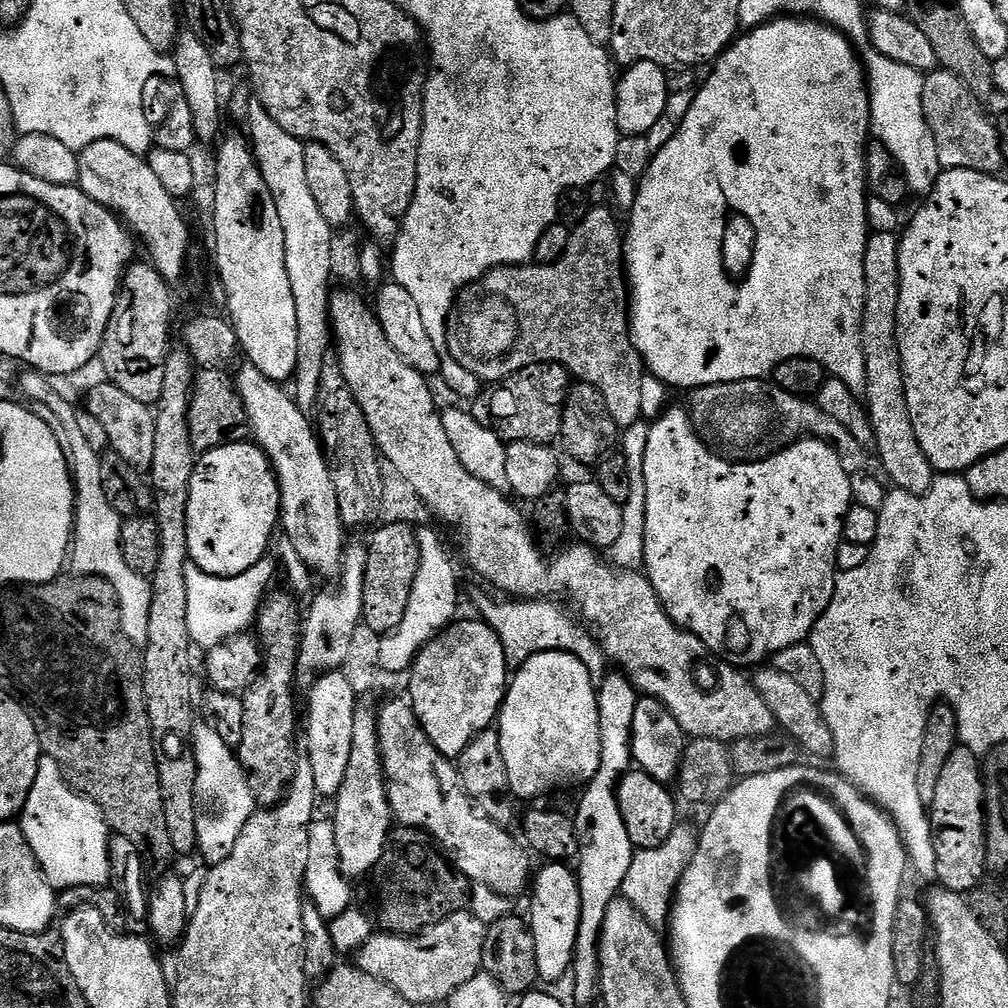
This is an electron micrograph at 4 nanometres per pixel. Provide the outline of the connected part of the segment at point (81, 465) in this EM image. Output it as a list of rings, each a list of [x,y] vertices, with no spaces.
[[[21,371],[18,392],[25,396],[25,401],[33,405],[41,404],[43,415],[52,425],[54,438],[58,438],[58,446],[62,446],[62,454],[66,458],[68,468],[72,472],[72,486],[76,489],[76,519],[74,535],[70,545],[70,568],[73,573],[81,576],[97,576],[110,586],[114,586],[114,594],[120,607],[120,621],[126,638],[137,646],[143,646],[148,637],[150,622],[150,598],[152,586],[147,576],[134,574],[130,566],[126,566],[126,558],[122,558],[120,545],[120,525],[122,517],[116,513],[114,506],[106,498],[106,490],[102,490],[102,470],[100,469],[101,454],[90,450],[83,441],[78,427],[79,411],[60,392],[52,389],[53,381],[41,372]]]

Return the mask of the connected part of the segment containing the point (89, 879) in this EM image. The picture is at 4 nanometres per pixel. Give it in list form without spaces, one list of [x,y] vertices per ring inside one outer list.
[[[41,755],[38,778],[18,817],[30,850],[40,863],[40,870],[53,889],[100,888],[112,878],[112,863],[108,857],[110,829],[100,808],[68,785],[58,762]]]

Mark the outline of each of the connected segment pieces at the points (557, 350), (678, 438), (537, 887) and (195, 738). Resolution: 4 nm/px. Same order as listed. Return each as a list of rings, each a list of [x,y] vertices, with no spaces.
[[[593,206],[588,211],[586,218],[575,225],[570,231],[570,242],[562,254],[560,260],[552,264],[508,264],[505,268],[490,270],[481,280],[466,285],[461,290],[456,302],[452,306],[452,312],[448,315],[448,350],[447,355],[458,362],[458,366],[469,369],[482,382],[499,382],[510,378],[518,370],[522,370],[531,364],[560,364],[568,371],[569,377],[575,378],[581,384],[594,386],[602,394],[606,406],[610,410],[610,418],[614,418],[617,429],[624,430],[631,424],[640,420],[640,411],[644,408],[644,376],[646,369],[644,361],[636,353],[636,347],[632,344],[630,331],[630,289],[624,271],[624,236],[622,224],[614,215],[613,209],[608,206]]]
[[[672,408],[648,432],[648,441],[644,444],[642,471],[646,482],[646,548],[643,571],[654,586],[656,596],[662,602],[672,623],[678,628],[683,628],[685,632],[697,636],[709,653],[727,660],[729,664],[741,670],[749,670],[748,668],[752,667],[755,669],[776,653],[795,644],[805,643],[811,637],[812,628],[826,610],[826,606],[830,606],[830,598],[834,594],[838,575],[835,554],[844,535],[844,516],[854,503],[853,477],[849,476],[846,470],[842,470],[842,462],[838,462],[835,450],[830,445],[823,444],[821,440],[801,438],[781,452],[766,456],[762,460],[751,462],[725,460],[723,456],[716,455],[711,448],[702,443],[685,409],[683,412],[680,408]]]
[[[550,862],[534,876],[530,893],[529,928],[534,938],[539,981],[556,982],[567,977],[576,949],[578,918],[580,917],[580,895],[575,873],[562,862]]]
[[[198,722],[192,730],[192,753],[196,764],[196,794],[206,798],[214,810],[197,817],[197,853],[212,867],[220,865],[230,856],[242,828],[257,809],[257,802],[249,788],[248,776],[235,751],[207,722]]]

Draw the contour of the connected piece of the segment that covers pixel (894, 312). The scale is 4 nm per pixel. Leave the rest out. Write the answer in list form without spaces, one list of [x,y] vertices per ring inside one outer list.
[[[872,232],[866,242],[866,306],[860,323],[862,350],[866,358],[866,386],[862,391],[862,400],[868,410],[870,426],[874,430],[875,455],[879,459],[883,475],[888,475],[895,487],[921,496],[932,488],[934,469],[926,454],[922,454],[922,446],[918,446],[918,438],[906,410],[902,362],[896,337],[900,293],[899,249],[900,236],[894,232]]]

